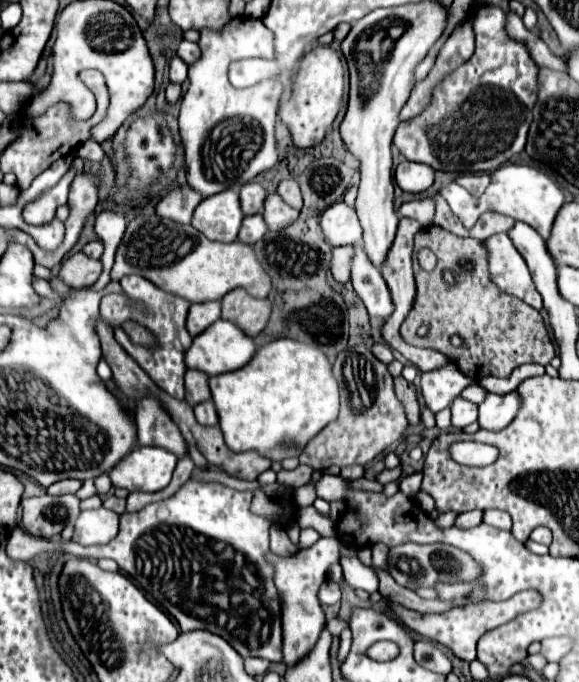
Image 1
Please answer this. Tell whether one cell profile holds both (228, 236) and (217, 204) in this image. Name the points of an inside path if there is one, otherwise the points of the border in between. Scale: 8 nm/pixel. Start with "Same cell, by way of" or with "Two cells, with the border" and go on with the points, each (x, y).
Same cell, by way of (231, 235)

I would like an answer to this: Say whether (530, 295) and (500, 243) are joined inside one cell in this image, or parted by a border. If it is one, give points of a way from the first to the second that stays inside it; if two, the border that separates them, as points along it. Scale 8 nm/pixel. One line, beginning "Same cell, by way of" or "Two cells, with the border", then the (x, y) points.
Same cell, by way of (517, 269)

